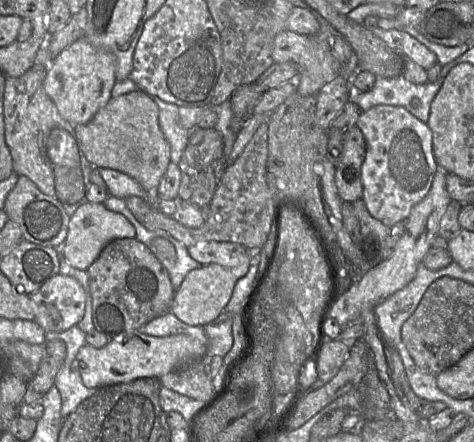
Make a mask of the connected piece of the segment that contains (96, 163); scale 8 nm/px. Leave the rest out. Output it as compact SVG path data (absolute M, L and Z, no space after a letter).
M141 89L112 97L86 124L74 126L83 153L95 168L110 168L136 180L147 192L155 192L171 162L170 144L159 124L159 108Z

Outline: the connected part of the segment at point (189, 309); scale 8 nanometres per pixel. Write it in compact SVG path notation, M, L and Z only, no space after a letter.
M250 262L234 267L219 264L203 265L200 269L191 270L183 280L181 286L175 291L171 305L171 312L181 321L191 326L205 326L210 324L223 312L229 302L236 282L246 275Z

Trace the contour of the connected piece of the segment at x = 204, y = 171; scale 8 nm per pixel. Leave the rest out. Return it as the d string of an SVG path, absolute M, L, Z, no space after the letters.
M214 128L206 129L200 144L188 144L178 163L181 172L179 198L199 209L208 206L218 185L214 164L221 158L223 137Z

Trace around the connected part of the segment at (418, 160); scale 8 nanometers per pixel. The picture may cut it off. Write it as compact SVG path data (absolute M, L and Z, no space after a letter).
M376 105L365 112L361 112L356 126L366 141L366 157L361 168L362 200L375 219L387 227L392 227L400 221L405 221L412 208L423 200L430 191L437 171L432 132L427 123L417 119L405 108L391 105Z

